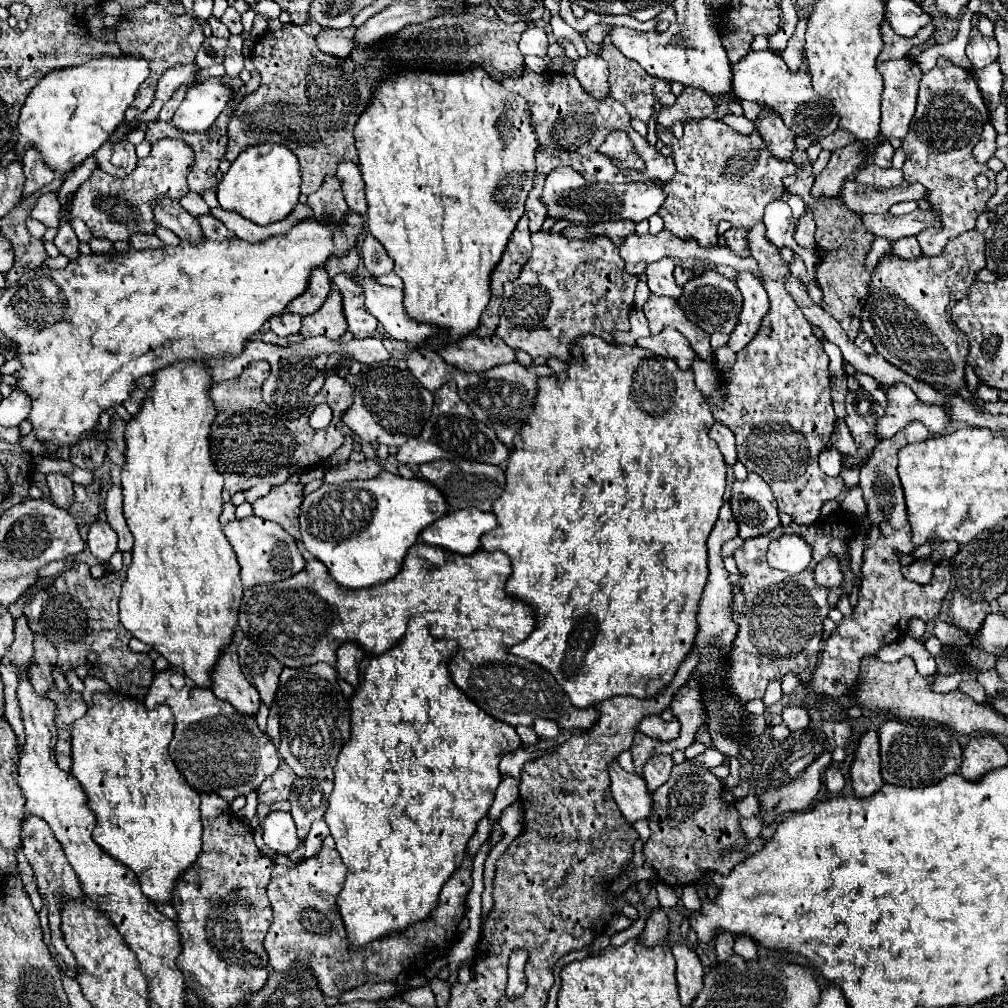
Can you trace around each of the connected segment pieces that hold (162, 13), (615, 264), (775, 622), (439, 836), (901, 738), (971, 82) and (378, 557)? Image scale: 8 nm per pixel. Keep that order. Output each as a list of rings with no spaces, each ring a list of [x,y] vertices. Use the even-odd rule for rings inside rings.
[[[150,2],[144,8],[130,10],[130,12],[144,12],[144,24],[134,24],[134,36],[132,38],[122,34],[122,32],[118,32],[118,44],[120,44],[120,48],[130,48],[132,46],[134,48],[134,56],[148,60],[150,66],[148,80],[144,80],[144,84],[140,86],[140,90],[136,94],[136,100],[132,102],[132,108],[128,108],[128,112],[126,112],[126,120],[136,120],[152,104],[154,92],[156,92],[156,84],[158,84],[160,76],[168,68],[172,68],[176,64],[190,64],[192,56],[198,52],[200,44],[204,42],[204,34],[202,34],[200,20],[196,20],[196,18],[192,18],[188,14],[182,14],[182,16],[170,14],[158,2]],[[148,22],[166,22],[166,44],[164,44],[164,28],[160,28],[160,24],[158,24],[158,28],[154,28],[154,26],[150,28]]]
[[[536,232],[532,234],[532,256],[524,264],[520,276],[504,284],[504,298],[500,306],[500,324],[494,334],[498,334],[510,348],[524,350],[532,358],[560,358],[568,362],[572,358],[572,346],[582,336],[600,336],[614,344],[614,330],[628,332],[628,314],[634,308],[634,288],[638,278],[624,270],[624,260],[608,238],[596,240],[566,240],[562,234]]]
[[[830,514],[818,520],[818,524],[810,526],[778,526],[772,532],[764,536],[756,536],[752,540],[746,540],[744,546],[740,546],[734,552],[734,560],[738,564],[738,570],[742,574],[742,582],[734,586],[734,616],[740,624],[740,632],[734,640],[734,650],[730,654],[730,670],[726,674],[728,678],[728,690],[732,690],[742,702],[762,698],[768,686],[770,678],[784,678],[788,672],[794,672],[800,676],[802,682],[808,682],[812,678],[812,670],[818,662],[820,654],[820,642],[822,642],[822,622],[828,616],[832,608],[836,608],[838,598],[842,594],[850,595],[852,588],[859,577],[850,568],[850,546],[848,540],[854,536],[854,528],[848,522],[844,514]],[[782,534],[800,534],[806,536],[808,544],[814,550],[812,562],[800,574],[792,576],[780,570],[774,570],[768,566],[766,552],[768,544],[774,538],[780,538]],[[828,552],[840,554],[842,560],[842,572],[845,582],[842,588],[820,588],[814,582],[814,567],[818,560],[822,560]]]
[[[416,616],[408,622],[406,636],[398,642],[396,648],[392,648],[390,652],[386,652],[382,656],[366,656],[360,664],[360,680],[362,682],[350,700],[352,732],[350,732],[350,740],[340,750],[338,764],[334,768],[334,790],[328,798],[330,806],[324,814],[324,822],[328,824],[330,834],[336,840],[336,850],[338,850],[340,858],[344,860],[344,866],[348,868],[348,876],[346,876],[342,892],[336,896],[336,904],[338,904],[338,912],[346,926],[346,938],[348,938],[350,948],[362,948],[362,946],[370,944],[372,940],[380,940],[382,936],[388,936],[392,932],[402,932],[404,928],[408,928],[408,924],[416,924],[416,920],[424,920],[432,914],[432,908],[436,908],[436,896],[440,896],[440,888],[446,884],[448,876],[452,876],[452,872],[456,872],[456,868],[460,868],[460,864],[466,856],[466,844],[472,838],[472,834],[476,832],[476,824],[488,814],[488,810],[494,802],[496,788],[502,780],[500,772],[498,772],[498,764],[500,764],[502,756],[512,750],[518,750],[522,746],[520,736],[516,734],[516,730],[512,726],[488,716],[484,710],[480,710],[474,702],[470,702],[456,688],[456,684],[452,682],[452,678],[448,674],[448,662],[456,652],[458,652],[456,642],[430,636],[430,632],[426,628],[426,620]]]
[[[888,720],[880,730],[880,758],[882,758],[882,778],[888,784],[924,788],[940,782],[944,776],[958,772],[962,762],[962,748],[952,736],[942,728],[912,726],[900,720]]]
[[[946,62],[946,66],[936,64],[922,76],[916,114],[910,132],[902,140],[902,150],[906,152],[902,172],[910,184],[922,184],[926,188],[926,200],[932,204],[934,216],[942,222],[942,228],[938,230],[928,228],[928,232],[920,232],[918,242],[924,256],[940,256],[950,236],[972,230],[978,214],[986,208],[986,200],[996,190],[996,174],[986,164],[978,164],[972,158],[972,148],[976,140],[980,140],[982,126],[988,118],[990,112],[970,70]],[[978,172],[986,172],[990,178],[986,190],[980,190],[974,184]]]
[[[384,472],[376,478],[370,478],[370,480],[352,480],[352,482],[344,482],[344,490],[340,484],[322,484],[318,490],[314,490],[312,494],[308,494],[302,502],[302,510],[300,510],[300,532],[302,532],[302,544],[304,548],[314,556],[318,558],[320,562],[324,562],[324,566],[328,568],[330,576],[344,588],[368,588],[372,584],[378,584],[382,580],[388,580],[392,576],[398,574],[400,570],[400,564],[402,564],[402,558],[406,554],[406,550],[418,540],[418,534],[422,528],[426,528],[428,524],[432,524],[434,520],[442,518],[446,514],[446,502],[442,498],[442,494],[438,492],[438,488],[434,488],[432,484],[428,484],[426,480],[418,480],[418,478],[412,478],[412,480],[404,480],[400,478],[398,474],[392,474],[392,472]]]

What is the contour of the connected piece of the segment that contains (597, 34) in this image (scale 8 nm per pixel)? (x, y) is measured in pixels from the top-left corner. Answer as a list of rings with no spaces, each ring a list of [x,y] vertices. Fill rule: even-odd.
[[[595,24],[586,32],[586,36],[591,42],[599,44],[603,41],[608,30],[609,26],[605,24]]]

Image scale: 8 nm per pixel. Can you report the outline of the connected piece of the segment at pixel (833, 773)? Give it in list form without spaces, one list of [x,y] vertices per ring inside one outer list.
[[[828,766],[828,770],[826,770],[826,788],[830,790],[830,792],[840,792],[842,788],[844,788],[844,776],[842,776],[842,772],[840,772],[840,768],[838,766]]]

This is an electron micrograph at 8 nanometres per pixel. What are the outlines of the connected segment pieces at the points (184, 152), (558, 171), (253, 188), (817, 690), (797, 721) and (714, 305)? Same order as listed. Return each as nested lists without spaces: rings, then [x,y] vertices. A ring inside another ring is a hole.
[[[160,140],[152,146],[152,152],[146,158],[140,158],[136,168],[124,178],[114,178],[104,170],[96,168],[94,174],[76,190],[70,216],[80,216],[80,220],[86,222],[94,238],[128,242],[134,234],[152,236],[158,228],[154,218],[156,200],[160,196],[180,200],[184,194],[188,194],[186,174],[190,172],[192,164],[194,152],[192,148],[188,148],[188,144],[180,140]]]
[[[554,168],[546,176],[542,190],[542,202],[548,208],[546,218],[566,220],[572,224],[600,224],[610,220],[648,220],[664,204],[666,194],[654,182],[630,182],[630,184],[608,184],[608,182],[588,182],[574,168]]]
[[[258,144],[244,150],[222,176],[216,190],[220,208],[238,212],[258,226],[274,224],[286,218],[298,204],[300,196],[300,166],[290,148],[282,144]]]
[[[916,420],[908,424],[908,428],[902,428],[896,436],[880,440],[870,460],[860,468],[860,486],[864,490],[864,502],[868,506],[868,518],[872,522],[872,530],[866,538],[858,606],[854,608],[854,616],[844,618],[828,638],[826,648],[822,652],[822,662],[814,672],[812,688],[808,690],[808,698],[804,706],[814,706],[818,694],[826,694],[834,698],[848,694],[850,688],[856,684],[862,656],[876,654],[880,646],[904,636],[906,626],[912,618],[932,622],[940,614],[942,600],[950,590],[950,578],[952,578],[948,560],[942,560],[942,564],[934,568],[934,576],[930,584],[916,584],[904,578],[904,574],[900,572],[898,558],[894,556],[896,550],[900,550],[902,554],[910,554],[910,550],[914,550],[914,544],[910,542],[910,524],[906,516],[904,494],[896,474],[898,452],[906,444],[922,442],[928,436],[930,436],[928,428],[924,428],[924,424],[918,424]]]
[[[784,706],[782,720],[790,728],[791,733],[798,730],[798,728],[806,728],[808,722],[810,722],[808,712],[804,708],[800,708],[800,706]]]
[[[708,270],[702,272],[700,276],[688,280],[682,288],[682,296],[678,298],[680,308],[684,310],[684,314],[688,316],[688,320],[692,320],[696,326],[700,326],[704,332],[714,334],[714,332],[724,332],[730,334],[738,322],[740,316],[740,308],[742,308],[742,294],[736,286],[736,282],[724,278],[722,274]]]

